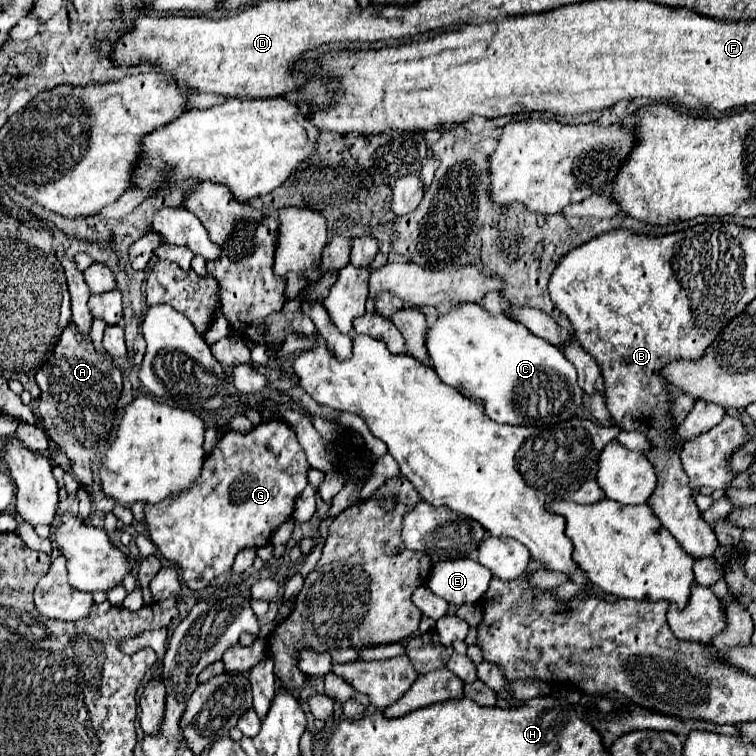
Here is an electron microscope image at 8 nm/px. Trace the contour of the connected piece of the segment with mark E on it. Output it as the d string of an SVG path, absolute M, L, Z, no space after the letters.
M462 558L434 564L426 586L446 602L460 606L480 600L480 596L488 590L490 578L492 574L488 568L476 560Z

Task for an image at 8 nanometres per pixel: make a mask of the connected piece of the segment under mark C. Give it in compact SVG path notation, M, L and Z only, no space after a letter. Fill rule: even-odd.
M460 304L448 314L440 316L426 332L426 350L432 360L432 368L438 378L462 392L466 398L480 400L486 416L500 424L516 426L550 426L572 418L582 406L582 388L576 382L576 368L564 358L558 348L538 336L534 336L520 322L506 314L488 314L478 304Z

